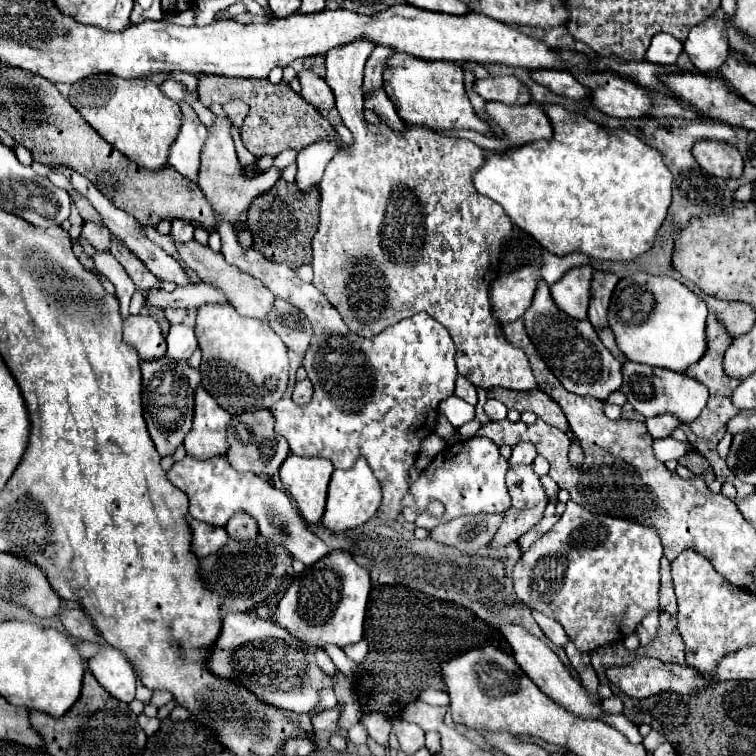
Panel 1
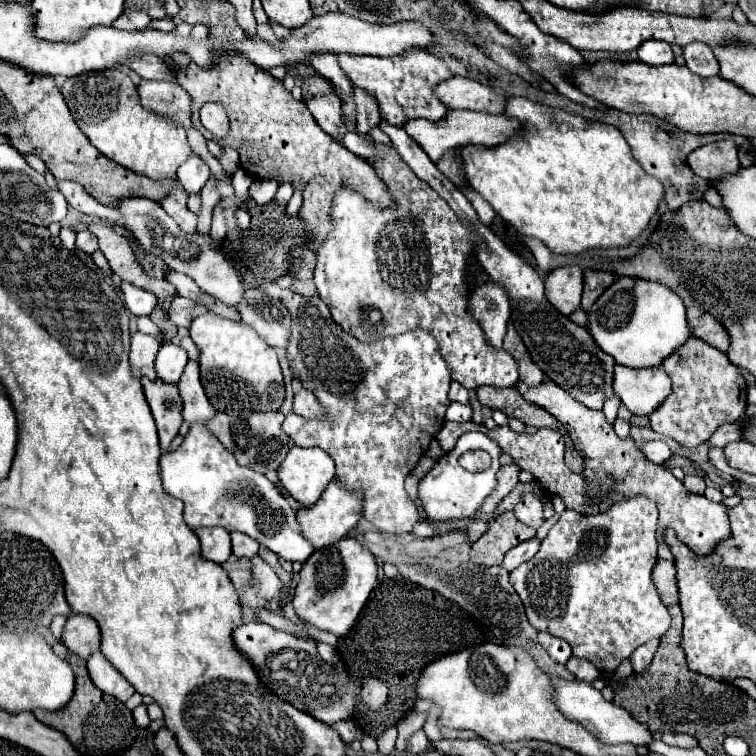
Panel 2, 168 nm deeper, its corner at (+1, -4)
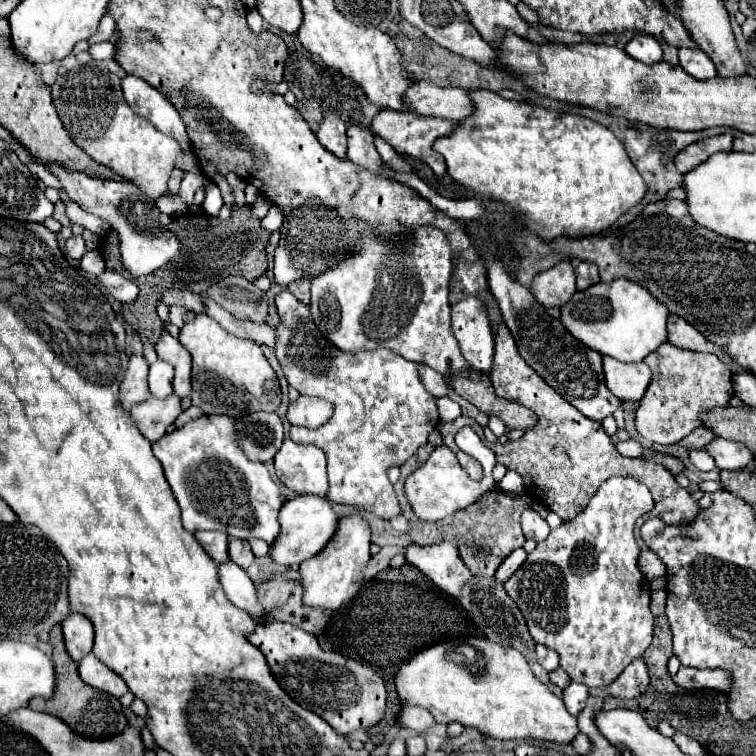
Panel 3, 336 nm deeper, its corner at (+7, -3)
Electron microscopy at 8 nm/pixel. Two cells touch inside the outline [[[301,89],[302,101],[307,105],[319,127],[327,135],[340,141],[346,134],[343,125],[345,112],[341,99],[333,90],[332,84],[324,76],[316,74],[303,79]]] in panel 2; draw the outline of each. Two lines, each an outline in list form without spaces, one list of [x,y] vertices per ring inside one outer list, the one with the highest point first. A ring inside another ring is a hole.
[[[318,74],[307,76],[302,80],[301,84],[302,89],[302,101],[307,101],[308,98],[311,98],[315,95],[322,95],[327,93],[334,92],[332,84]]]
[[[337,92],[315,95],[304,101],[304,104],[307,105],[309,112],[311,112],[319,127],[327,135],[340,141],[342,136],[346,134],[346,129],[343,125],[345,112]]]

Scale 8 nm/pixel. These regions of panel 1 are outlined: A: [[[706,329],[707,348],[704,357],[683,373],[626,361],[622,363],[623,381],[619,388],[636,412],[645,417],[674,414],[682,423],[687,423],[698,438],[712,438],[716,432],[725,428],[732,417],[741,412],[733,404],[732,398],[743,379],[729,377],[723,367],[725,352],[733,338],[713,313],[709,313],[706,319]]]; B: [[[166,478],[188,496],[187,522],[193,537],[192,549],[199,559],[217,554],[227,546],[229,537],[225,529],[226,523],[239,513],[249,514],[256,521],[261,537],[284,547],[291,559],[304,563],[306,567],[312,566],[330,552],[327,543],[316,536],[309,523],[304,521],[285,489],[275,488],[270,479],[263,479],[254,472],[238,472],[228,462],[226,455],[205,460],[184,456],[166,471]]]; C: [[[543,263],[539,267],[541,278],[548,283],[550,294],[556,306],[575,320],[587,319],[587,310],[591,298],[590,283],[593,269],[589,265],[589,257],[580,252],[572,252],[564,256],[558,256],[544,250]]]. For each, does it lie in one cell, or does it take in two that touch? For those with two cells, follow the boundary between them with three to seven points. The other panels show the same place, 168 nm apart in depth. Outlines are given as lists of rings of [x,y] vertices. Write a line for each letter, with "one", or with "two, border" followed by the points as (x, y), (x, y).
A: two, border (683, 373), (699, 381), (708, 393), (705, 405), (699, 413), (694, 419), (686, 422)
B: two, border (188, 515), (212, 525), (224, 527)
C: two, border (588, 265), (582, 264), (571, 267), (549, 285)

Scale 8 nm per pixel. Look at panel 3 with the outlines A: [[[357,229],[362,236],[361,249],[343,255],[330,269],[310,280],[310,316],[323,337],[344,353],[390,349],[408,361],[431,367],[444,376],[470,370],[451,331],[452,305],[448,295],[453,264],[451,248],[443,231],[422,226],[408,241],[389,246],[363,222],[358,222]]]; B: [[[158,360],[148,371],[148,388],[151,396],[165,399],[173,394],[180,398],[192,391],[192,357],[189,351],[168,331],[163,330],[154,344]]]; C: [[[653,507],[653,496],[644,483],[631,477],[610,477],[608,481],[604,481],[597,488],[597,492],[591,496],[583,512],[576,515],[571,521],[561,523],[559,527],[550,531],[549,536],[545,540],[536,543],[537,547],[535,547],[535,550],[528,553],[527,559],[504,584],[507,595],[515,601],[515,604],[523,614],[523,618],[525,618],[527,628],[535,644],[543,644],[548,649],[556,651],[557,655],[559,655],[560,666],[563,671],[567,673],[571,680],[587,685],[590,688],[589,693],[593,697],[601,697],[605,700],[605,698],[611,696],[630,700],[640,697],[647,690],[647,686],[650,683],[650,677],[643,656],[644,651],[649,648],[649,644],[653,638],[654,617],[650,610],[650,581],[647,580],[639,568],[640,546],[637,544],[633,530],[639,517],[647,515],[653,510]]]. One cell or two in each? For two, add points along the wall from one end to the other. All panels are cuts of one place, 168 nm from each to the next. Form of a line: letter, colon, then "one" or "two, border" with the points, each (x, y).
A: one
B: two, border (158, 359), (165, 360), (173, 368), (171, 384), (174, 393)
C: two, border (642, 657), (637, 657), (633, 660), (608, 684), (590, 688)

